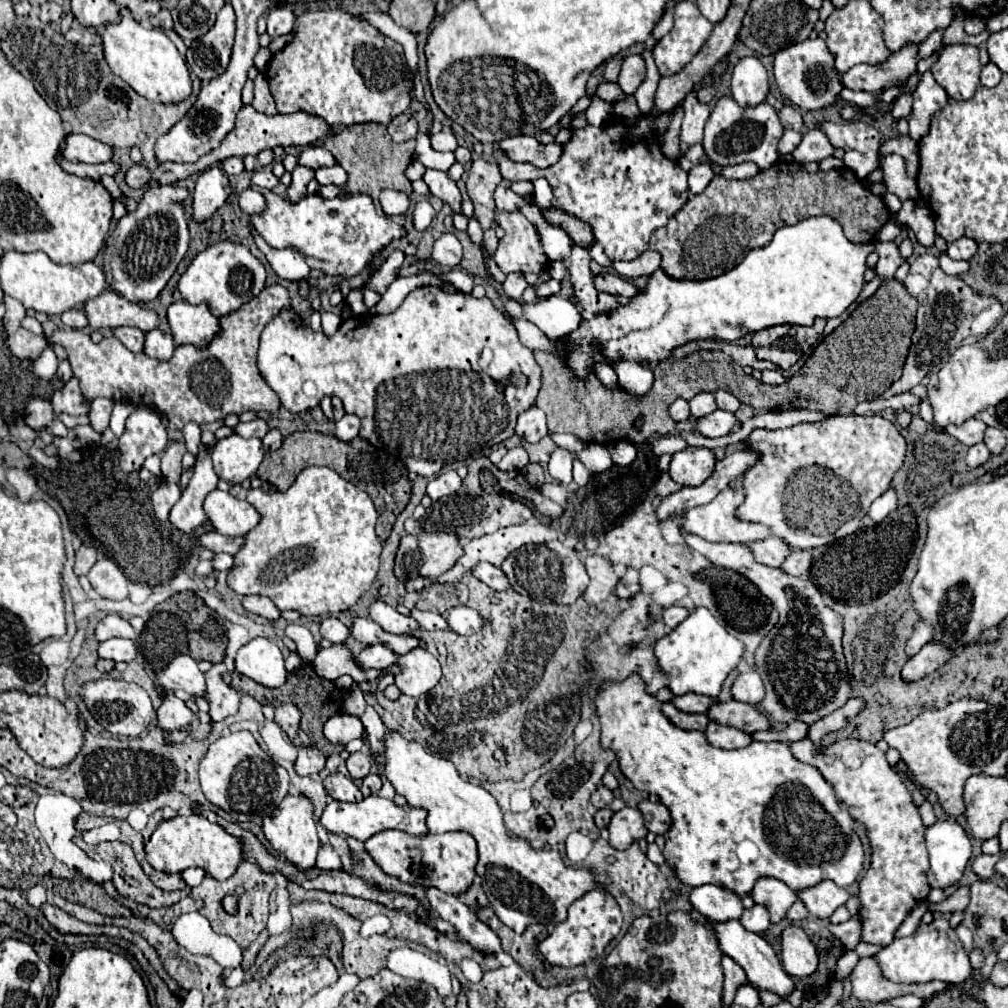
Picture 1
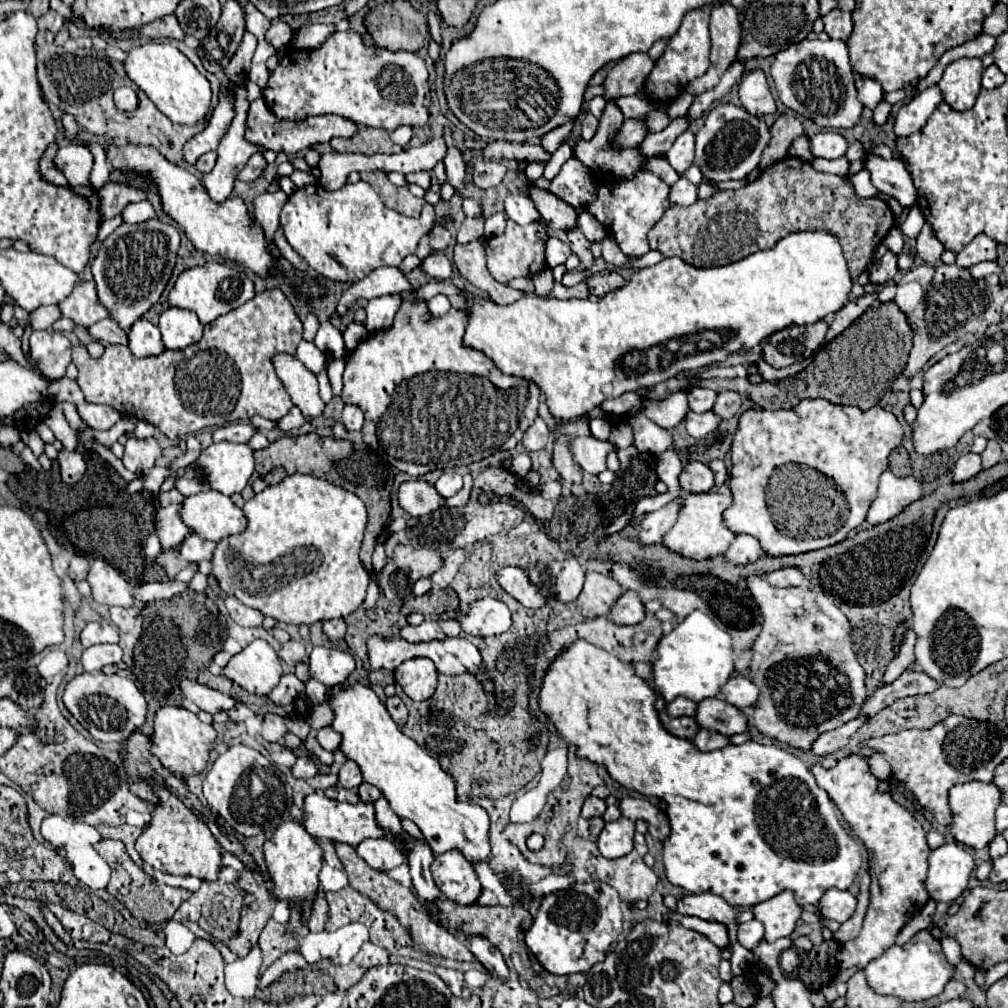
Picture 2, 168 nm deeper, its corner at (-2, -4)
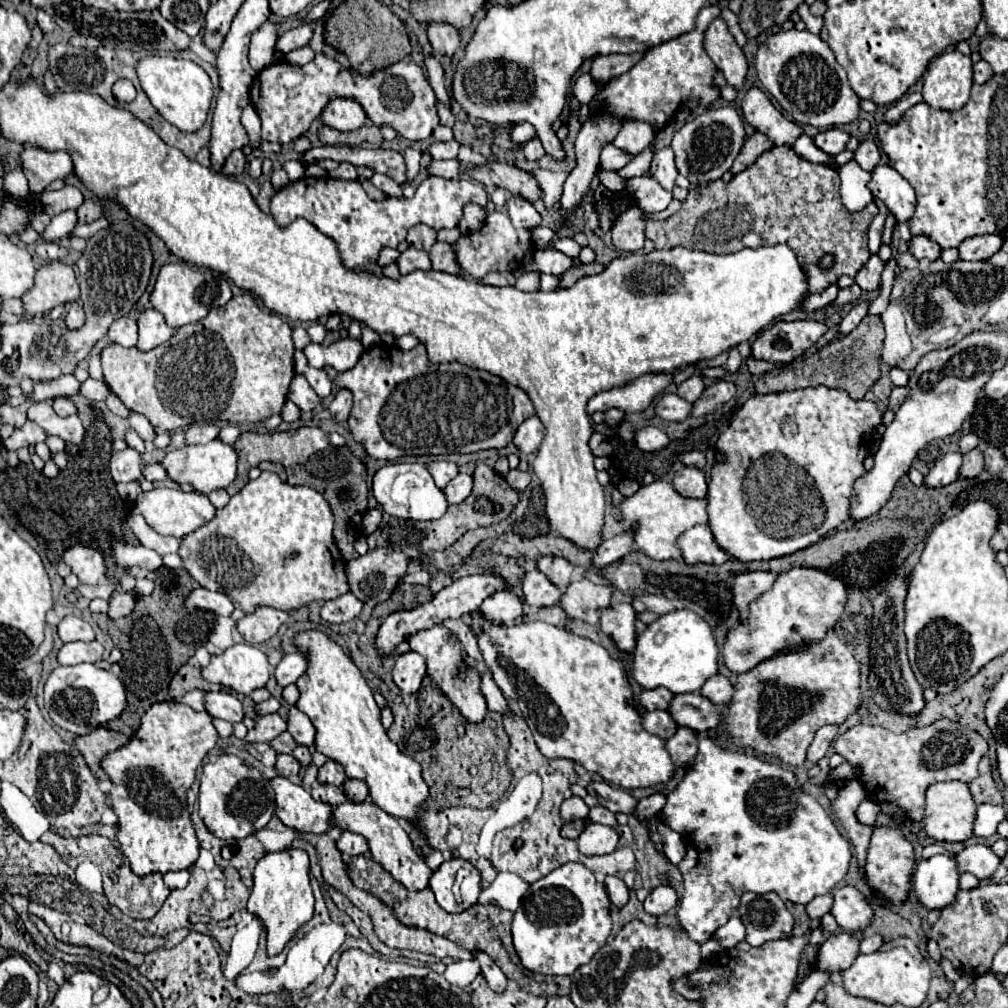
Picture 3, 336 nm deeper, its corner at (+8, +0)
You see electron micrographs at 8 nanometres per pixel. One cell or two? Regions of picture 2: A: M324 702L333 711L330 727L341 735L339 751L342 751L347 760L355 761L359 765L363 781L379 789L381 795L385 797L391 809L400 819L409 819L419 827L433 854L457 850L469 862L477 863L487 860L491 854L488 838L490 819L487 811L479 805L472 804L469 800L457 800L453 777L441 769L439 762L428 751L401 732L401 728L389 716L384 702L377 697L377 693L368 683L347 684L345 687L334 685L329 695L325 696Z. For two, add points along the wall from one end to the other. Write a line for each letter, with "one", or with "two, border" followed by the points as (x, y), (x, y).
A: one

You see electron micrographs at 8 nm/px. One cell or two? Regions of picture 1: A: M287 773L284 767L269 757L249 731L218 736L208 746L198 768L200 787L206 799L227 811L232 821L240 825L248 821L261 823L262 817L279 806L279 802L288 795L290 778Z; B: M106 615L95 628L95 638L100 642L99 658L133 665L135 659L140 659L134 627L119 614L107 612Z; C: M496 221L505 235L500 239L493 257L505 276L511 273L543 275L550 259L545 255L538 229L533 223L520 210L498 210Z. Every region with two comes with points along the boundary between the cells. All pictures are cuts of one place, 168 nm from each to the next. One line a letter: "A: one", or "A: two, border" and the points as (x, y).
A: one
B: two, border (134, 639), (111, 637), (100, 642)
C: one

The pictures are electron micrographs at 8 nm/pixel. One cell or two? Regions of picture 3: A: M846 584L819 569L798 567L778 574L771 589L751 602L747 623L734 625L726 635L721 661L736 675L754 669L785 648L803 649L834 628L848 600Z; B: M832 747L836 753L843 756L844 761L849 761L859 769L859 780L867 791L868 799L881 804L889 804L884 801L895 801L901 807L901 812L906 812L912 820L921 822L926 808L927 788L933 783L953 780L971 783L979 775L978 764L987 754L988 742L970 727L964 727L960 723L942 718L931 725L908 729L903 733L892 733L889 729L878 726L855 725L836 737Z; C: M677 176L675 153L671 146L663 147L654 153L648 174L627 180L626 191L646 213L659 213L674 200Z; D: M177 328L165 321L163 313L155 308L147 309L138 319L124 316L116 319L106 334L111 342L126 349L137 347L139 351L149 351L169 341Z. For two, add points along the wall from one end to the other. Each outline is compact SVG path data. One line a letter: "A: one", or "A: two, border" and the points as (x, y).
A: one
B: one
C: two, border (648, 173), (665, 188), (672, 190)
D: two, border (136, 319), (138, 329), (136, 346)

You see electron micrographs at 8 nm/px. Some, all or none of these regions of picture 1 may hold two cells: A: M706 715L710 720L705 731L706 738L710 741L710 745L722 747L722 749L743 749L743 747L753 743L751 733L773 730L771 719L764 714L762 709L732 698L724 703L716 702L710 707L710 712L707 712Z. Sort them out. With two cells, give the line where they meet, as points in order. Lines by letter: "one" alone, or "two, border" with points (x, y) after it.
A: two, border (710, 720), (716, 720), (722, 724), (730, 724), (750, 733)

